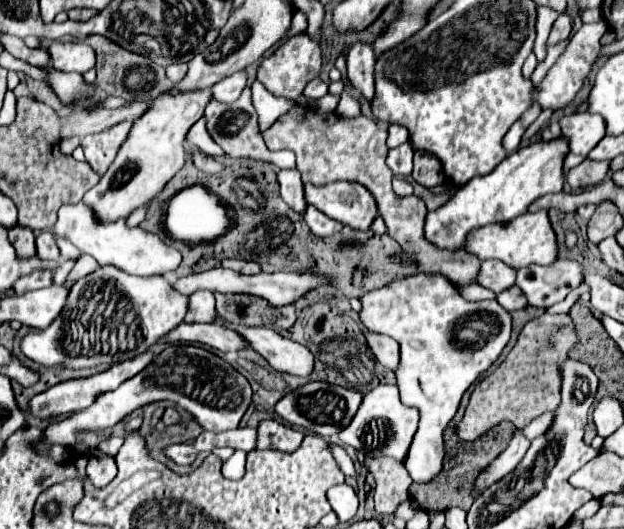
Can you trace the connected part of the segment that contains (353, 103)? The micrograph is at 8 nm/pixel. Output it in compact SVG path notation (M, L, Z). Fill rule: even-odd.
M345 74L343 80L345 80L345 90L343 90L341 100L339 100L337 108L335 108L335 114L341 116L341 118L357 118L357 116L361 116L361 102L359 102L359 98L355 98L355 96L349 94L349 90L353 86L351 86L347 74Z

